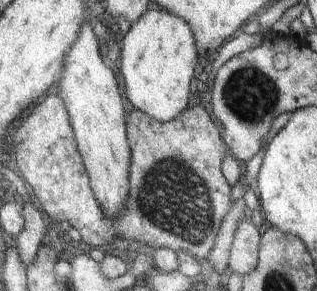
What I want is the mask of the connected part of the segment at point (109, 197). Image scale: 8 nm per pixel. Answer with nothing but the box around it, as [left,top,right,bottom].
[59,21,131,226]

